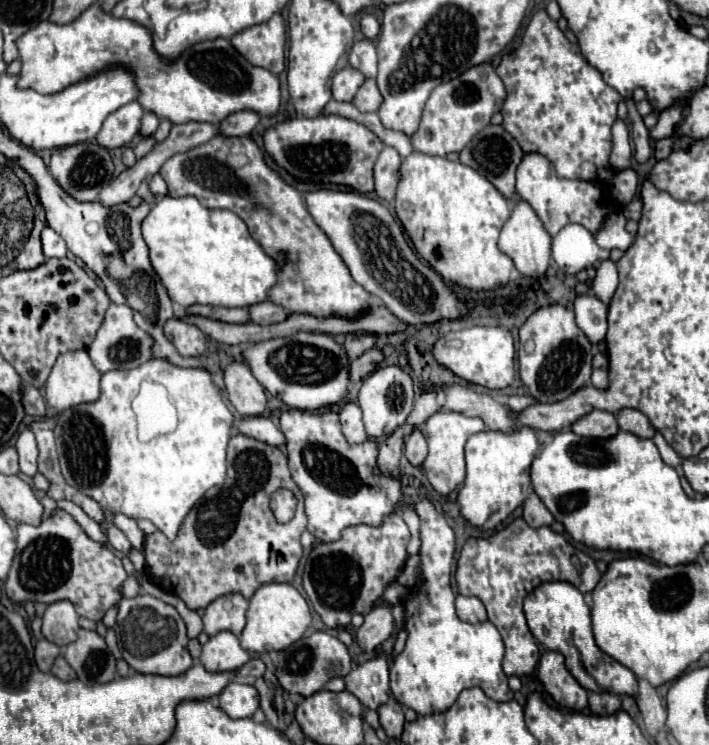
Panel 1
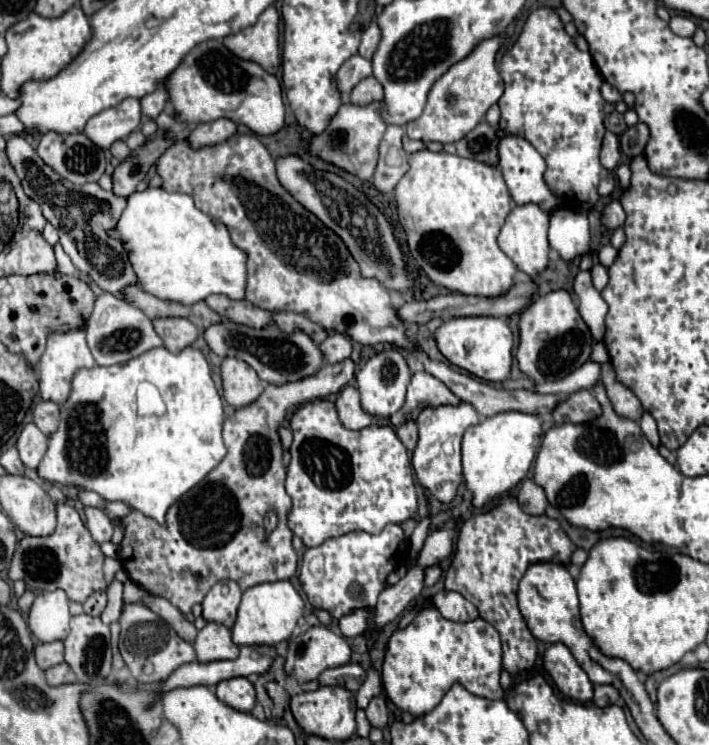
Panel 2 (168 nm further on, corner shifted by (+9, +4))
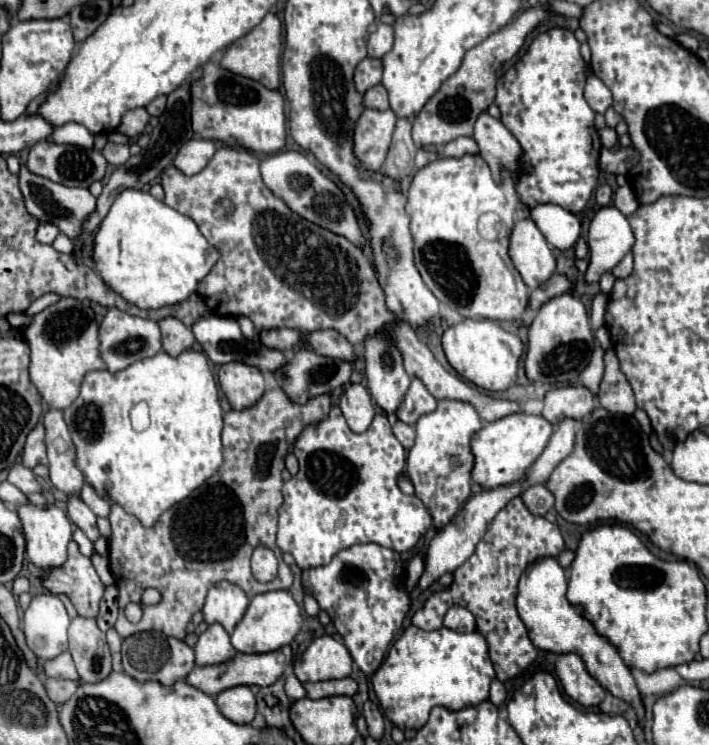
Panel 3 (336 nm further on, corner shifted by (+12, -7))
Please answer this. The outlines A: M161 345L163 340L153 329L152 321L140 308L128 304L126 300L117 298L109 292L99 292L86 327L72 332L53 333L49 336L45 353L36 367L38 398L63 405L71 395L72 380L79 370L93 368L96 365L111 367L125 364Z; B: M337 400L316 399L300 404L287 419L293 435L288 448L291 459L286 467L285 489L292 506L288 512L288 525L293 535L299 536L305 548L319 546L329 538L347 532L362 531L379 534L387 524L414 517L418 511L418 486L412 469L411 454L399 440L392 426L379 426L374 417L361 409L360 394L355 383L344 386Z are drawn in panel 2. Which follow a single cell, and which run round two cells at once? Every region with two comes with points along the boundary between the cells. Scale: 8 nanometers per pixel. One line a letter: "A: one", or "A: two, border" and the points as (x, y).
A: two, border (86, 327), (86, 346), (96, 364)
B: two, border (335, 403), (338, 420), (345, 428), (361, 429), (373, 423)

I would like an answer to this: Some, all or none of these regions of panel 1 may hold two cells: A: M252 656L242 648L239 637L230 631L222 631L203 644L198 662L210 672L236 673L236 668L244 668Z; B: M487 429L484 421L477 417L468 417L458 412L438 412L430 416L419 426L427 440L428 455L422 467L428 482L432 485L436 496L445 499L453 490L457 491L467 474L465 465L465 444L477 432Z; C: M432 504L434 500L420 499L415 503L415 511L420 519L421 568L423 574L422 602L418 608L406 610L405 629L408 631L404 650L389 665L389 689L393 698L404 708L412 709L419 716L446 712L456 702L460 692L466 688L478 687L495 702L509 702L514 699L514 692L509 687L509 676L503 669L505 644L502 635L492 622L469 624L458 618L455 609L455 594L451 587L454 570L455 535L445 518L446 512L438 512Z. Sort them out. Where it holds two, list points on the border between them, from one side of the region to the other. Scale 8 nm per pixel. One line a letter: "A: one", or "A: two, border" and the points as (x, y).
A: one
B: one
C: one

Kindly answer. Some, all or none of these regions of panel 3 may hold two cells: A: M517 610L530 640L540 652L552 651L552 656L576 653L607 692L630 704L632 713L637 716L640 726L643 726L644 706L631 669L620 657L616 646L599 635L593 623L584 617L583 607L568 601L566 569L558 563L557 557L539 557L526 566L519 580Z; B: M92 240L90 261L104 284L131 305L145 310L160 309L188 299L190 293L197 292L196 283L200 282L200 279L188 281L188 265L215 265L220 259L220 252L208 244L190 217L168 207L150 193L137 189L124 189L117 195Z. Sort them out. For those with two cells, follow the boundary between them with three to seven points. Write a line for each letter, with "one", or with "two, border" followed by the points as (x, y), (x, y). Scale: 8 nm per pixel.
A: one
B: one

